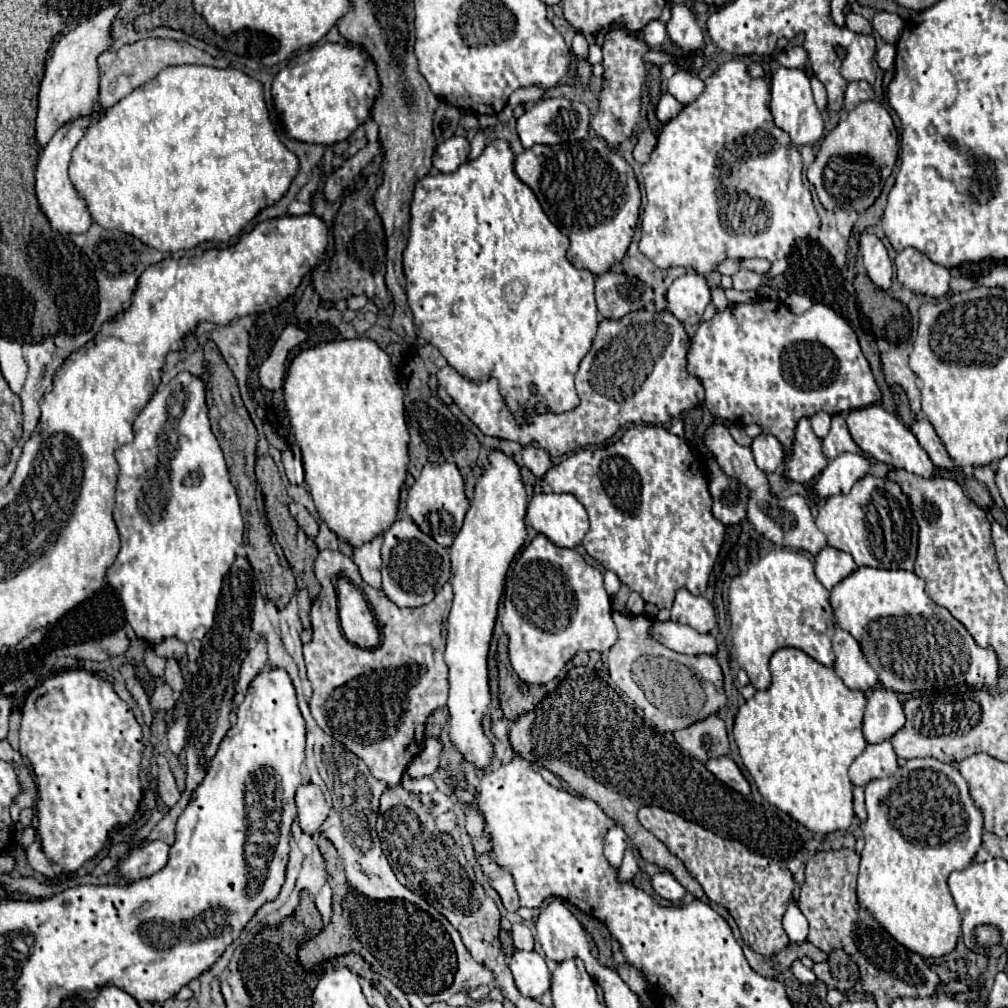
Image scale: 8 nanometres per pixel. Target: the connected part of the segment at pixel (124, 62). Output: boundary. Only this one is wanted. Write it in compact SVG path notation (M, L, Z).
M139 39L131 45L123 45L117 51L103 51L97 57L97 63L99 63L99 109L101 111L105 111L107 107L111 107L119 99L123 99L125 95L129 95L129 91L133 91L133 87L139 87L141 83L147 83L149 79L153 79L165 67L185 65L185 63L209 65L209 67L217 67L217 69L229 67L227 59L215 59L197 47L193 47L185 41L175 41L175 39Z

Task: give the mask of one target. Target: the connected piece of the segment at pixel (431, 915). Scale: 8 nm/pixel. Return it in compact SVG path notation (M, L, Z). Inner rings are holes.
M323 833L319 835L319 849L327 863L329 883L333 887L333 915L329 925L297 949L297 957L307 971L325 959L355 951L405 993L445 993L441 997L447 1001L459 993L461 987L477 987L477 983L491 985L487 979L495 979L495 973L469 955L457 929L425 899L409 891L397 879L381 879L385 887L397 887L397 891L389 891L385 899L367 899L347 883L341 859ZM405 899L417 901L419 907Z

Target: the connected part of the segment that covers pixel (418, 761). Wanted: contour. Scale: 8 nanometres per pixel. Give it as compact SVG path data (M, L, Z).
M429 737L429 739L425 739L421 751L407 765L403 775L411 777L411 779L419 779L425 773L435 773L435 769L439 765L439 757L441 757L441 743L439 743L439 739Z

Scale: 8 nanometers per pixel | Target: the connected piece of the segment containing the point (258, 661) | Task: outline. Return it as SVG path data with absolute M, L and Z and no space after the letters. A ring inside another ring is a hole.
M261 637L257 641L257 645L251 651L247 651L247 655L241 663L241 673L239 673L239 681L237 681L235 697L233 697L233 711L237 709L237 703L241 703L241 699L245 697L245 687L249 687L249 683L253 681L253 675L257 675L257 671L261 671L261 667L267 667L265 637Z

